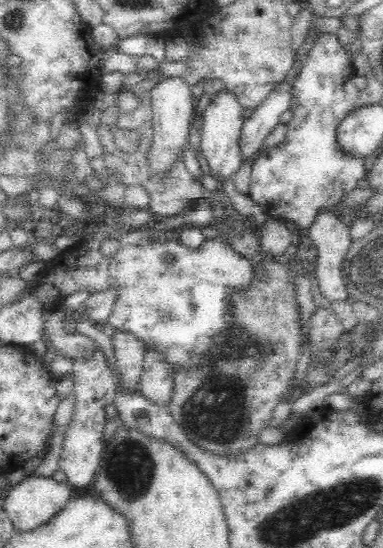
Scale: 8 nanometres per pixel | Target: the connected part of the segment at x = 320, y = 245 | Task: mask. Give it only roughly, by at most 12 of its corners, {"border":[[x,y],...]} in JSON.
{"border":[[331,211],[308,228],[317,255],[311,268],[330,303],[350,301],[342,257],[352,243],[351,224]]}

